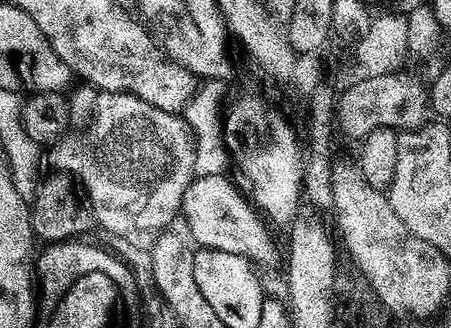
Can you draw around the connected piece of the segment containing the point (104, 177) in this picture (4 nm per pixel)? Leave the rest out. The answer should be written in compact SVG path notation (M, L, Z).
M99 91L93 123L82 137L82 160L74 156L69 139L66 138L58 141L53 152L55 151L54 156L58 159L57 167L61 171L69 172L84 189L85 199L94 214L97 227L103 233L129 237L136 234L134 232L150 232L153 228L165 229L173 225L170 223L174 219L179 219L184 194L196 179L194 134L181 115L156 110L156 106L137 100L127 92Z

